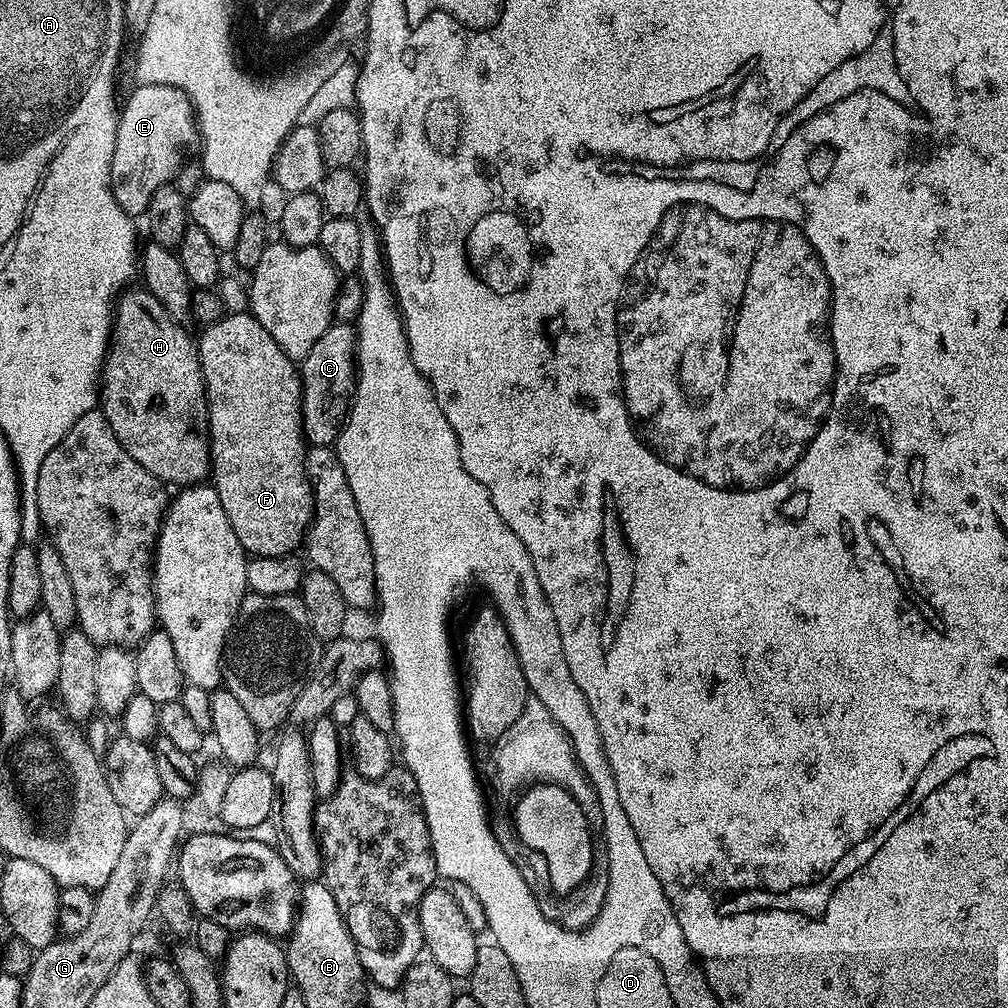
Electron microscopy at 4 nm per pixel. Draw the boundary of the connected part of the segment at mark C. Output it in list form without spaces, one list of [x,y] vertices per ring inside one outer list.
[[[333,322],[310,346],[310,354],[299,365],[300,377],[300,422],[304,425],[304,439],[313,448],[327,448],[335,445],[336,436],[344,427],[344,421],[348,419],[350,401],[356,386],[356,330],[352,324]]]

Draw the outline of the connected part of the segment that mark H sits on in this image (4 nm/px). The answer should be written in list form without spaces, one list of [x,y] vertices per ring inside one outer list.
[[[143,287],[131,288],[121,291],[114,304],[114,327],[108,354],[104,357],[102,387],[98,392],[99,407],[104,413],[106,422],[110,422],[110,430],[114,430],[118,442],[130,454],[130,458],[134,458],[134,462],[138,462],[150,474],[154,474],[157,480],[165,485],[176,484],[175,486],[191,486],[207,481],[212,471],[212,453],[208,439],[208,398],[204,395],[204,375],[200,369],[200,349],[197,341],[193,337],[191,340],[180,329],[183,327],[172,319],[172,315],[164,309],[162,302],[158,302],[158,298],[154,298]]]

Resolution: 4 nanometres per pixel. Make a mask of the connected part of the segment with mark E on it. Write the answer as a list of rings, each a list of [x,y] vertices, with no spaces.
[[[140,84],[139,86],[136,86],[136,89],[129,94],[128,101],[126,101],[125,104],[123,101],[116,122],[116,145],[114,146],[114,154],[112,155],[112,198],[115,207],[119,209],[119,211],[127,214],[127,216],[133,218],[139,218],[139,216],[143,217],[148,211],[153,194],[155,194],[163,184],[175,181],[178,171],[180,171],[186,163],[186,157],[184,157],[184,155],[186,155],[192,147],[197,147],[197,144],[198,129],[196,126],[196,110],[192,106],[192,99],[189,98],[182,89],[175,88],[169,84]]]

